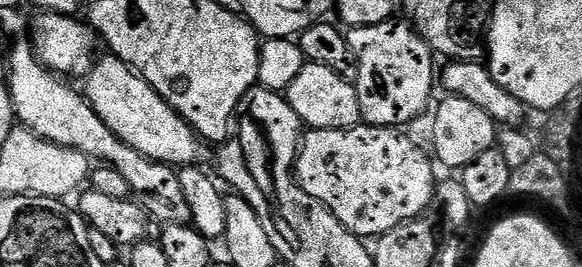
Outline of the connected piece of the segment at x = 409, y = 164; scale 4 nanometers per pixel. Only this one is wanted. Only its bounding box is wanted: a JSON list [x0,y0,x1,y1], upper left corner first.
[295,124,439,240]

